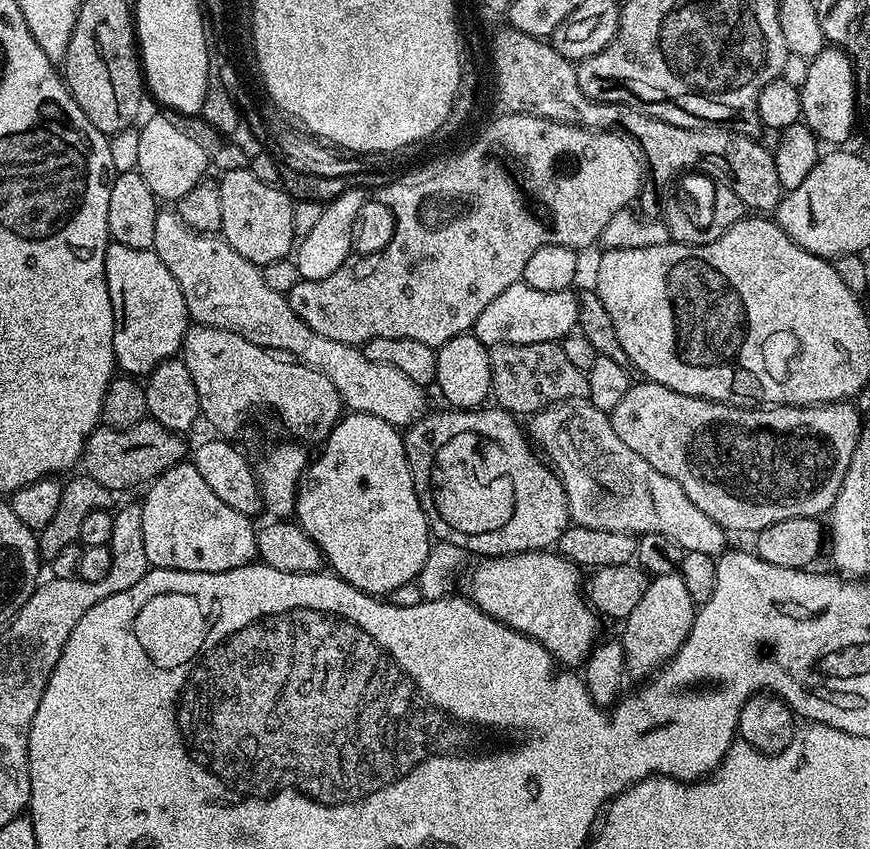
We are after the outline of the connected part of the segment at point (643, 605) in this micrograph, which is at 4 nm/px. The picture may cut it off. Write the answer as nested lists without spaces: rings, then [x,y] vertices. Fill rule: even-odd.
[[[679,571],[651,577],[646,586],[646,594],[642,594],[638,606],[634,606],[634,610],[630,610],[630,614],[622,622],[622,643],[628,676],[651,677],[663,668],[674,654],[678,654],[682,642],[686,642],[694,626],[697,611],[698,606],[690,598],[686,582],[682,582]]]

